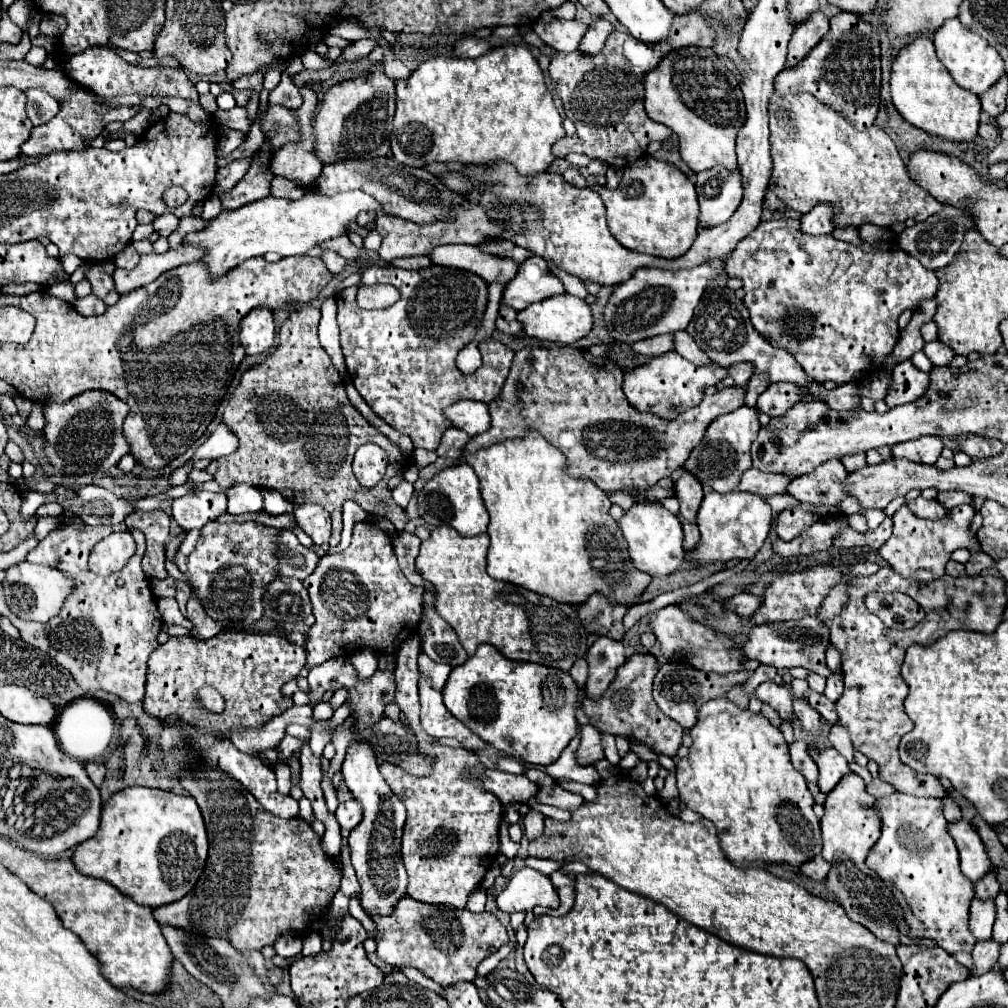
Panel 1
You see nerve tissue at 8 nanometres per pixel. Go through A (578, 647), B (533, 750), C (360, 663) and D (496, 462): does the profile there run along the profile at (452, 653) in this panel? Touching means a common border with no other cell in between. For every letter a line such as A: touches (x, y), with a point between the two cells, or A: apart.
A: touches (451, 628)
B: touches (461, 664)
C: apart
D: apart

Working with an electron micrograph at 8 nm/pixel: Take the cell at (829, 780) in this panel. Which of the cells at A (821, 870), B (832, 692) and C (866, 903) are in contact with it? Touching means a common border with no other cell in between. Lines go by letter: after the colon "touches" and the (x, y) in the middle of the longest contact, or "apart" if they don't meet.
A: apart
B: apart
C: touches (837, 783)

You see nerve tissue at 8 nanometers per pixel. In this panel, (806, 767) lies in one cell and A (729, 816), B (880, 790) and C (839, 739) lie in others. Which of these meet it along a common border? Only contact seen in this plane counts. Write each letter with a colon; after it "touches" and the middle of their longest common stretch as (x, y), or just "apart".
A: touches (794, 766)
B: apart
C: apart

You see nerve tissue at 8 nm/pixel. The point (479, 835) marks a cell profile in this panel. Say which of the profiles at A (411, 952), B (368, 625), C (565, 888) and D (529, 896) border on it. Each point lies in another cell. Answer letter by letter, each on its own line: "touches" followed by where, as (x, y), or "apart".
A: touches (434, 903)
B: touches (404, 643)
C: apart
D: apart

